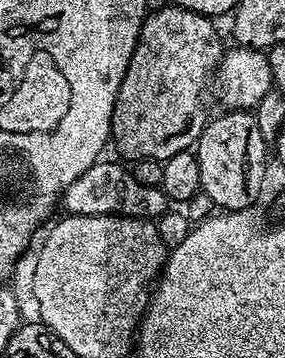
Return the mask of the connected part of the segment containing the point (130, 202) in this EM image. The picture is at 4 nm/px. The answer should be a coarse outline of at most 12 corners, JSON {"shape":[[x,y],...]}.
{"shape":[[100,160],[62,194],[68,214],[156,220],[160,187]]}

